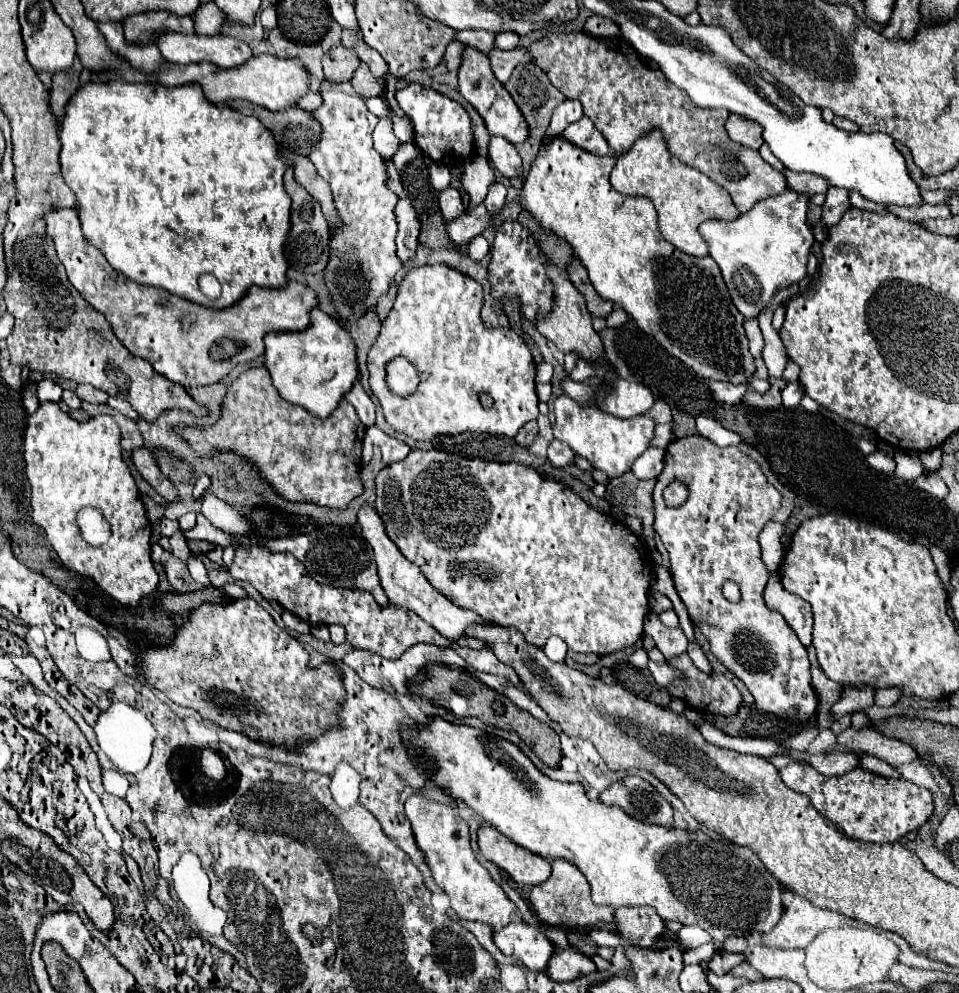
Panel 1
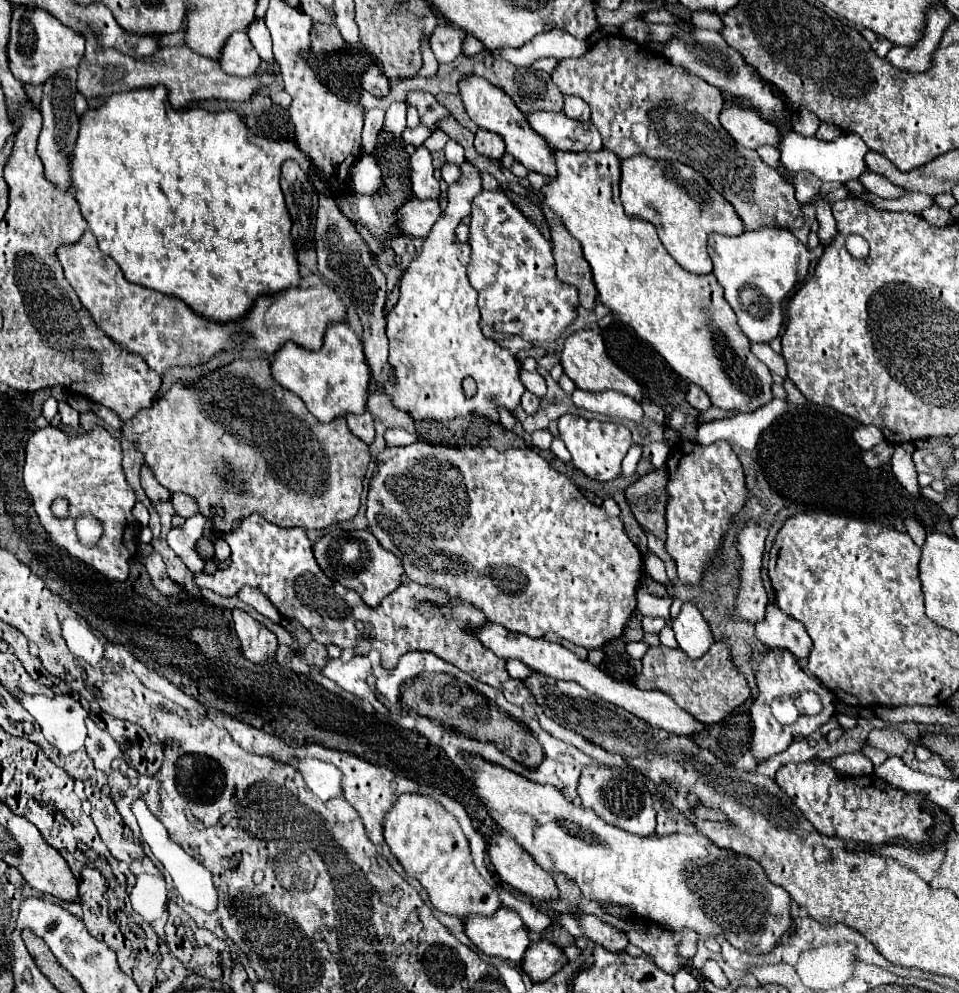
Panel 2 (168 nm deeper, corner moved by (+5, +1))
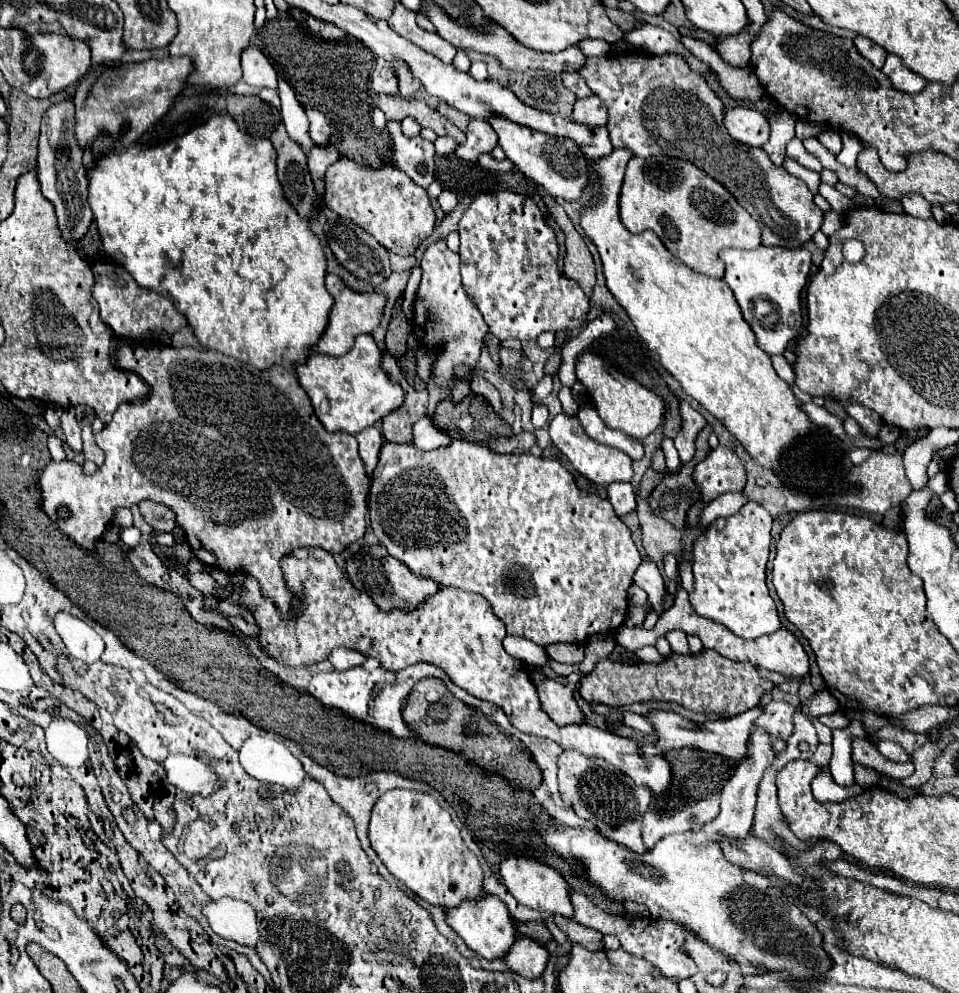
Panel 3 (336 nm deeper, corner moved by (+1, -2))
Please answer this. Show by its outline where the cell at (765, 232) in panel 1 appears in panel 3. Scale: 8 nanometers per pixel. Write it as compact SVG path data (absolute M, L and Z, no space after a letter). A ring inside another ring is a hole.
M758 246L756 250L726 248L720 252L726 264L726 284L734 292L744 320L758 338L758 346L770 354L782 354L786 346L802 330L800 292L808 280L812 254L808 250L784 250L772 246Z

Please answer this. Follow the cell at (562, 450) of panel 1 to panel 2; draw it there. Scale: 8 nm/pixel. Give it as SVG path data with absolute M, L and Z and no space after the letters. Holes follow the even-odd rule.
M534 431L534 433L532 433L532 445L538 447L538 449L548 451L550 445L552 445L552 435L550 435L550 431Z

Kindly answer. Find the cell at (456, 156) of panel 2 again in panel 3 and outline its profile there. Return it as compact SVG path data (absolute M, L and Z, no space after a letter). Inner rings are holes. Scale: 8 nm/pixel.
M472 118L466 130L466 144L456 148L456 156L468 162L476 162L478 154L492 152L492 148L498 144L498 134L494 128L480 118Z

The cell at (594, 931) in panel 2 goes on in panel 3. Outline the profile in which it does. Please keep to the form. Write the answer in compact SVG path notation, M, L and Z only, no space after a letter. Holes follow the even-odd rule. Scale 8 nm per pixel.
M554 914L554 922L568 936L568 940L584 946L586 950L604 950L604 946L602 946L602 934L598 934L596 930L580 926L578 922L562 918L562 916L556 916L556 914Z

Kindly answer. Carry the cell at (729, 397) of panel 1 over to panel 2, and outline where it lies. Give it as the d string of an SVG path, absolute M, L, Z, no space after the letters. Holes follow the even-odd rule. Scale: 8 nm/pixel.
M690 385L690 389L688 389L688 401L698 411L706 411L712 405L710 397L706 395L706 391L702 391L702 387L698 387L698 385Z

